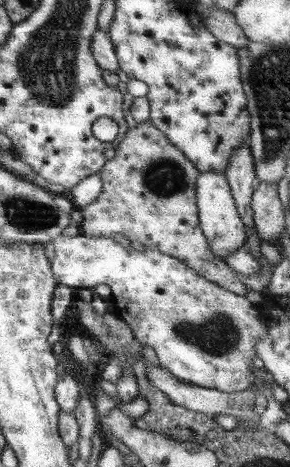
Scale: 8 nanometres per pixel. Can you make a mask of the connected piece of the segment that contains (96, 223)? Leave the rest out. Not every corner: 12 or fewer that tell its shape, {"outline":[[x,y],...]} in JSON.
{"outline":[[152,121],[130,130],[76,209],[82,234],[186,262],[242,297],[197,205],[201,171]]}

